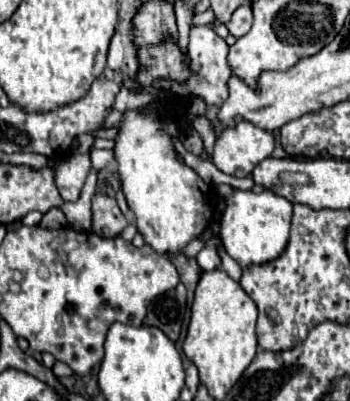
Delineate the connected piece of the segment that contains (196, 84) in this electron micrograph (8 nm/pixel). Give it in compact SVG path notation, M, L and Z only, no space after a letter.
M202 25L194 27L190 31L190 71L192 75L186 81L172 81L168 77L160 77L152 81L154 89L164 89L168 93L180 95L180 97L198 97L206 101L208 105L222 104L228 97L226 81L232 75L232 69L228 65L228 45L222 37L216 35L214 29Z

